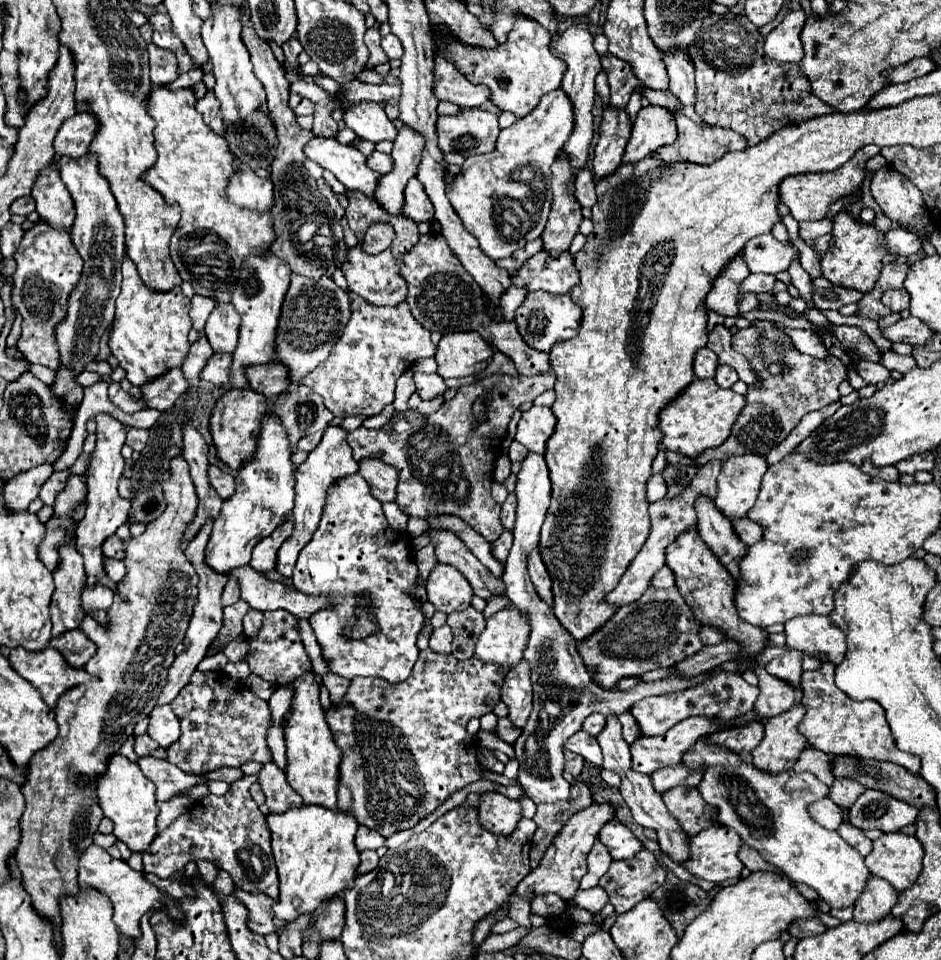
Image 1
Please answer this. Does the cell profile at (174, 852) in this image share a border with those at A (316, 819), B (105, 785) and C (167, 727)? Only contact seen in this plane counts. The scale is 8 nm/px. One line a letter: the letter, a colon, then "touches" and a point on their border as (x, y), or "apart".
A: touches (273, 857)
B: touches (150, 843)
C: apart

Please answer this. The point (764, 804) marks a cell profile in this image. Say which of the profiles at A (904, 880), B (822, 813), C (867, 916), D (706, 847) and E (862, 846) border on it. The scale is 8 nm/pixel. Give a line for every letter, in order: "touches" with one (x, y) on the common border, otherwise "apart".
A: touches (866, 866)
B: touches (814, 819)
C: touches (863, 890)
D: touches (734, 830)
E: touches (849, 844)

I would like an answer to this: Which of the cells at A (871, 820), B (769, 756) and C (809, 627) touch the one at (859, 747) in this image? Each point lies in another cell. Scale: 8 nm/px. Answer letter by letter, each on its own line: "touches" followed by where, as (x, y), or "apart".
A: apart
B: touches (800, 721)
C: touches (829, 662)

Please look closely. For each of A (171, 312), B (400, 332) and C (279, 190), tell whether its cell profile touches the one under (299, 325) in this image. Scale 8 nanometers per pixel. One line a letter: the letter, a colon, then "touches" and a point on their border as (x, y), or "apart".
A: apart
B: touches (334, 343)
C: touches (312, 278)

